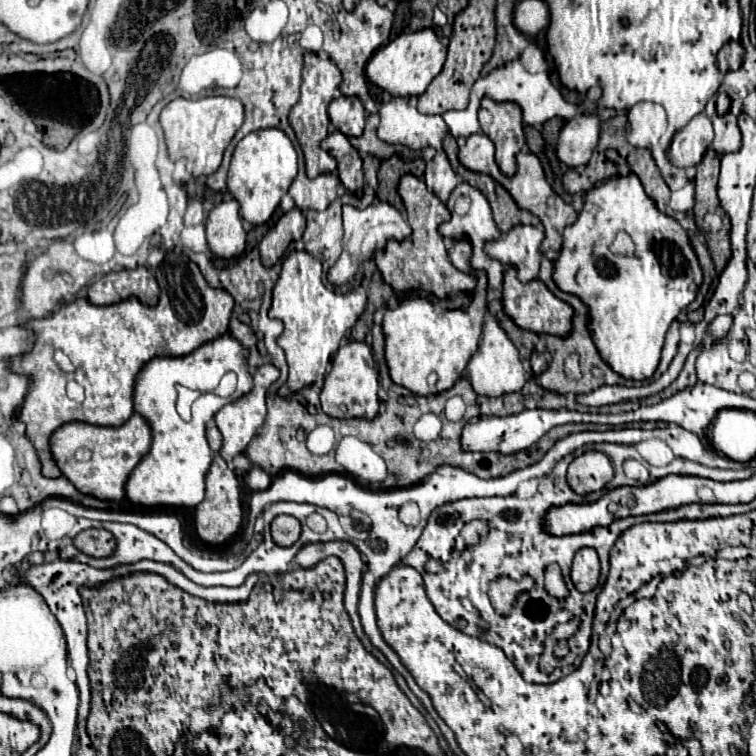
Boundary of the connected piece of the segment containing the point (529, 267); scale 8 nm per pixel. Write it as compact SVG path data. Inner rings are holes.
M518 224L498 240L486 242L484 250L490 258L500 260L502 264L514 264L518 268L518 278L522 282L530 282L538 278L540 270L540 244L544 240L544 228Z

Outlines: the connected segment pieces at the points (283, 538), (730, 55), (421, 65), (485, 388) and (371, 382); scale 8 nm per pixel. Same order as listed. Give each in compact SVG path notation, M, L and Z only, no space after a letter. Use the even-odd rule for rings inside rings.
M278 516L272 522L272 536L282 546L290 546L300 536L300 522L294 516Z
M728 42L718 54L720 64L724 66L724 62L726 62L728 70L738 70L742 64L742 58L744 58L744 48L740 42Z
M424 28L418 32L406 32L380 48L366 66L366 76L380 88L388 90L392 96L420 96L426 92L428 84L434 76L440 74L446 60L446 46L438 40L432 28Z
M486 314L478 352L470 358L466 370L474 392L480 396L502 396L508 392L518 392L518 388L522 388L522 384L526 382L526 372L522 368L518 348L510 342L510 338L498 326L498 320L492 314Z
M350 340L340 346L332 360L332 370L326 374L324 388L320 392L322 410L332 418L366 418L372 420L378 414L378 372L374 368L374 358L366 342Z

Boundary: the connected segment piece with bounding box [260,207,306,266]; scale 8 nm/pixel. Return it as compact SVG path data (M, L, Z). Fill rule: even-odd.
M297 207L285 213L276 224L268 231L268 234L260 240L260 258L262 264L274 266L286 252L288 244L300 240L306 228L306 218Z

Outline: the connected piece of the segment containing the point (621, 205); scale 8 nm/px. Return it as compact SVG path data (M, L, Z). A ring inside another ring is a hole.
M630 172L628 176L612 176L606 182L596 184L586 194L584 208L578 214L578 220L564 230L562 250L554 260L554 282L560 290L576 294L588 304L590 332L610 368L624 378L646 380L652 378L660 362L660 350L668 326L682 310L686 310L686 306L696 296L702 284L702 268L686 230L680 226L678 220L662 214L656 208L656 202L644 192L638 176ZM620 230L628 232L636 244L636 254L632 258L616 256L610 252L610 244Z

